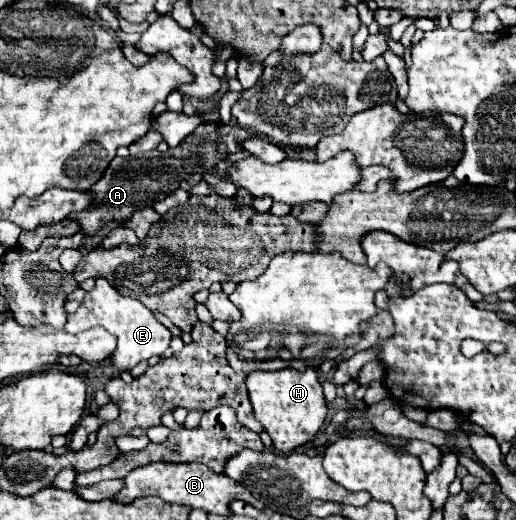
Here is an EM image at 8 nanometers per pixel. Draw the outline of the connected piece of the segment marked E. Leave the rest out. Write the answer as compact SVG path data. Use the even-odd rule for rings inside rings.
M95 278L95 286L93 290L89 290L85 294L85 300L81 302L79 310L75 314L71 314L67 318L65 330L67 332L79 332L79 330L89 330L93 326L103 326L105 330L109 330L111 334L117 336L117 350L111 356L113 366L121 368L121 370L131 370L135 364L139 364L141 360L149 360L151 356L161 356L171 342L171 332L155 318L155 314L141 304L135 298L123 296L119 294L105 278Z

